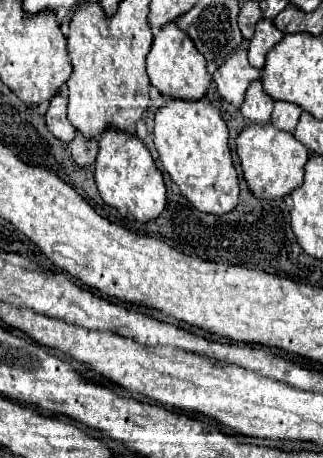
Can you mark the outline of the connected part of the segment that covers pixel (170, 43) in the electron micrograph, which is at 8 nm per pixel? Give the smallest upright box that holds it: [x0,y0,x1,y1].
[146,22,212,100]

